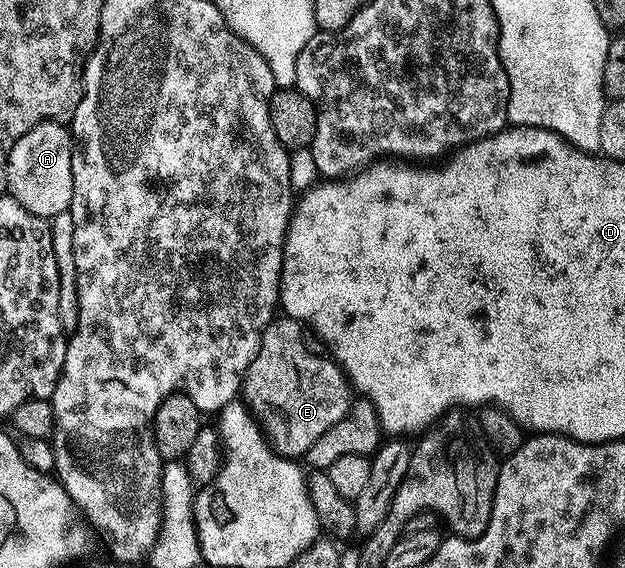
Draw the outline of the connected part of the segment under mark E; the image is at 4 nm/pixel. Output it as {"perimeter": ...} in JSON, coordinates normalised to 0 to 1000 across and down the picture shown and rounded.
{"perimeter":[[[461,558],[438,560],[418,590],[418,606],[395,650],[389,676],[390,708],[405,725],[405,736],[418,746],[432,787],[445,801],[470,812],[486,805],[491,790],[498,790],[498,783],[504,783],[504,776],[510,776],[510,769],[517,769],[523,755],[549,741],[568,701],[568,690],[558,669],[554,667],[544,639],[525,623],[506,625],[488,599],[486,581],[490,583],[490,577],[477,563]]]}

